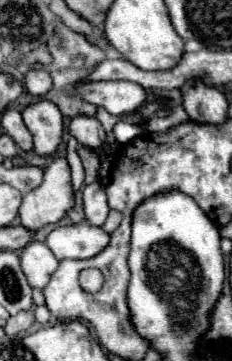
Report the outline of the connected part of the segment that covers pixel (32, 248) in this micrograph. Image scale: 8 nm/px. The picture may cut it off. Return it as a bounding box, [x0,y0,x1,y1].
[22,242,58,290]

